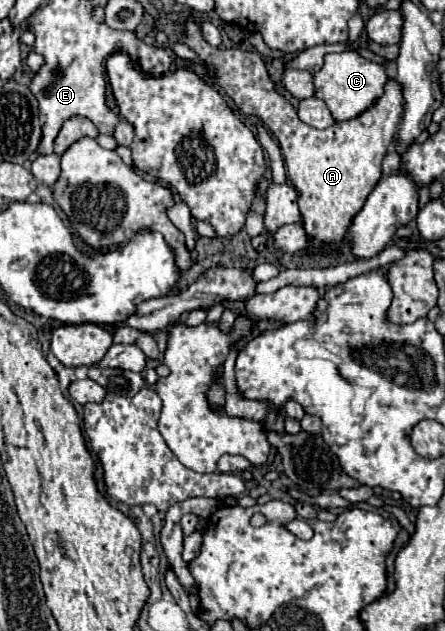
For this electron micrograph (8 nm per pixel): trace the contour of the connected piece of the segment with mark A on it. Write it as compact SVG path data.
M190 22L184 28L186 36L182 42L216 70L216 82L220 88L244 114L258 116L276 136L284 156L286 174L300 194L298 206L306 236L312 244L324 246L328 252L340 256L340 246L348 242L348 228L354 216L362 210L368 194L382 176L382 158L394 140L404 112L402 88L398 88L394 80L388 80L386 92L374 108L368 108L354 120L334 122L326 130L316 130L304 124L298 118L298 110L282 94L278 94L276 84L272 82L258 52L218 50L202 38L198 24Z

